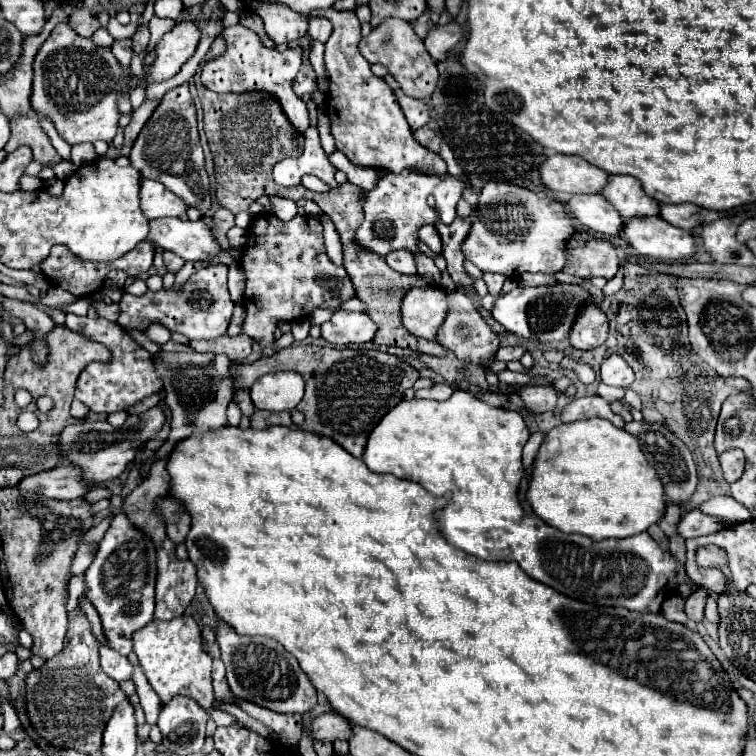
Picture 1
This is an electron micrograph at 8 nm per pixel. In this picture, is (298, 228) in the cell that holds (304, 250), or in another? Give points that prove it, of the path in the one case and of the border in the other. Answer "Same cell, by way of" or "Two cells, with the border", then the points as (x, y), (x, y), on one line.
Same cell, by way of (300, 238)

